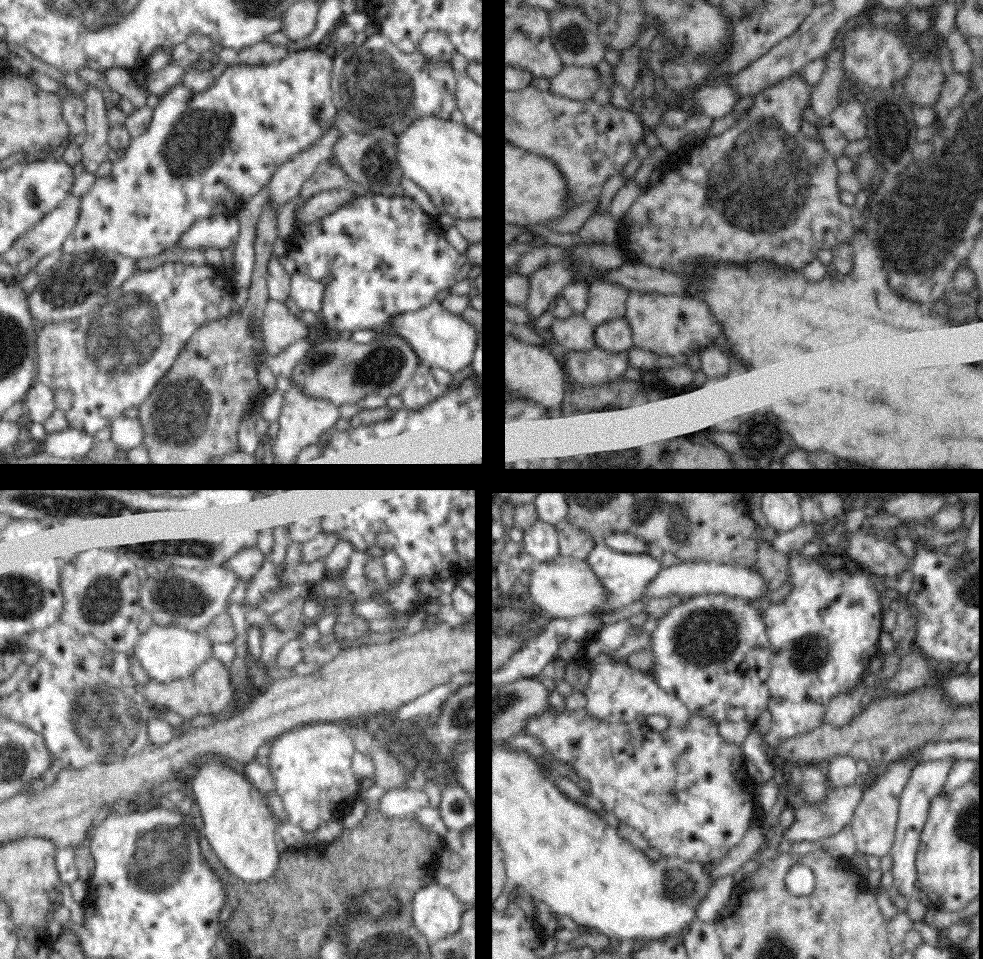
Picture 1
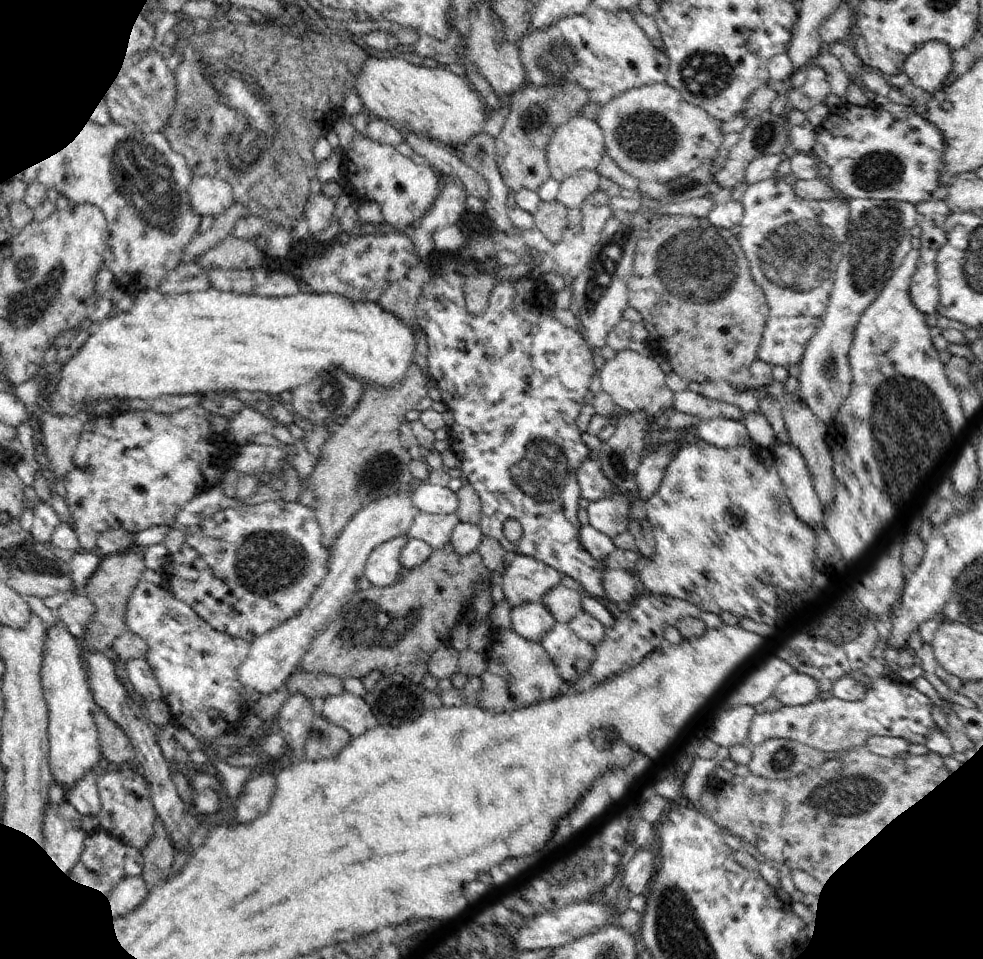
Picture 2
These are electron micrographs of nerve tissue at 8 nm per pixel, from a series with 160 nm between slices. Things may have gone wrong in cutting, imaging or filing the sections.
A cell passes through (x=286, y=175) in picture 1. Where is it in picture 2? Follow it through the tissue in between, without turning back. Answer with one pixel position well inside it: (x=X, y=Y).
(x=808, y=435)

